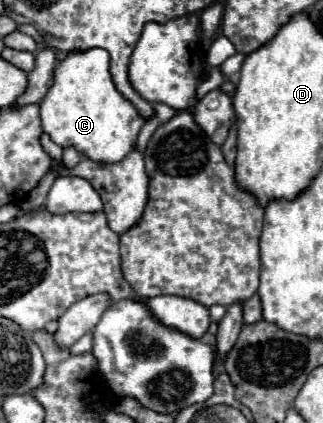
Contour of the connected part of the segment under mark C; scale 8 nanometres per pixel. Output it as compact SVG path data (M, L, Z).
M102 48L72 50L66 54L66 58L62 62L56 64L54 84L48 90L46 98L42 98L42 102L40 102L40 118L42 118L44 132L50 134L50 138L58 146L62 146L62 148L74 146L84 156L88 156L90 160L96 160L96 162L120 162L136 144L138 132L144 124L136 106L130 100L126 100L114 86L112 76L110 76L110 54Z

